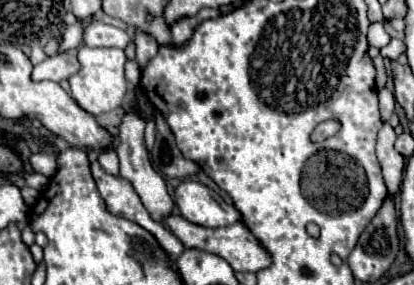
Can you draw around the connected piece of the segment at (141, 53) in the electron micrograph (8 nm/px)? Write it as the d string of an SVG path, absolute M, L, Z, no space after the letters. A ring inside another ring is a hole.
M133 31L134 42L136 45L136 59L139 61L139 67L145 67L145 63L157 53L159 49L159 43L151 37L151 35L145 35L141 31Z

